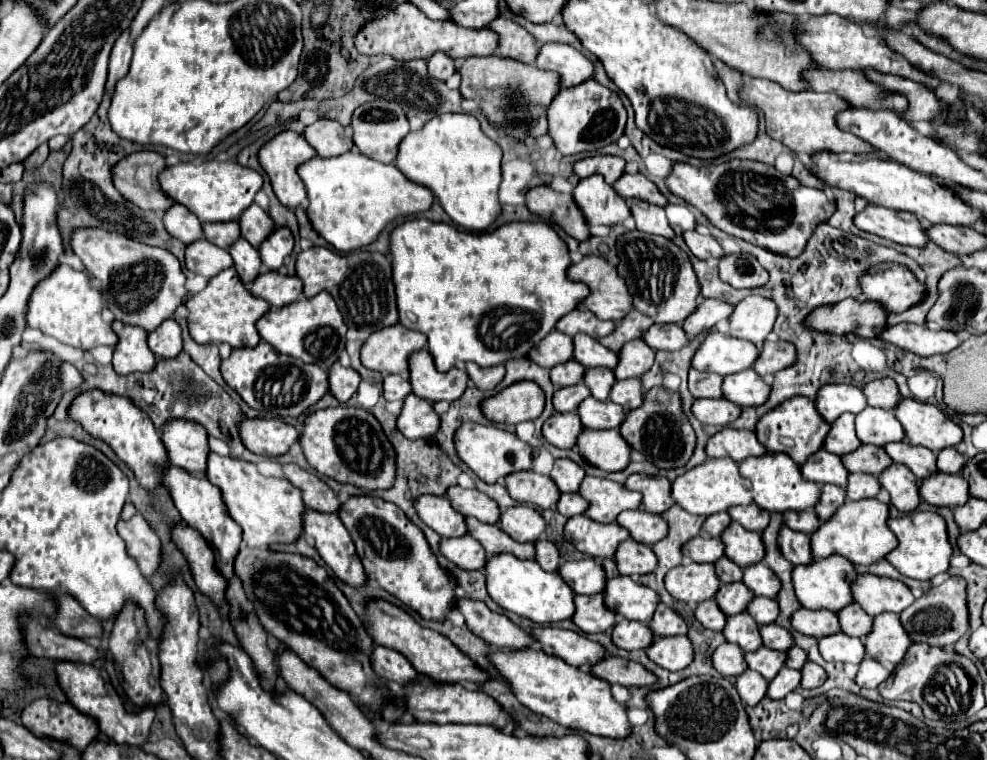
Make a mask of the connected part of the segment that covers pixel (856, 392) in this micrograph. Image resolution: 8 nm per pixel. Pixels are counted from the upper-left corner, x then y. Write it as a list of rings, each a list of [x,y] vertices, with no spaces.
[[[825,385],[815,401],[817,411],[827,423],[833,423],[843,413],[861,413],[867,407],[867,397],[857,385]]]

